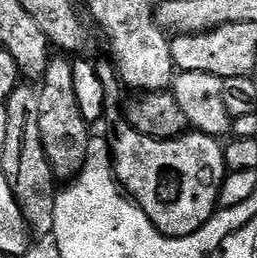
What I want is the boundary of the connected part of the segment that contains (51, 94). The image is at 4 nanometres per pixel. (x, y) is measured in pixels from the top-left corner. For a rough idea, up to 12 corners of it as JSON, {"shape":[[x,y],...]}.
{"shape":[[51,58],[37,93],[55,180],[82,172],[92,138],[72,62]]}

